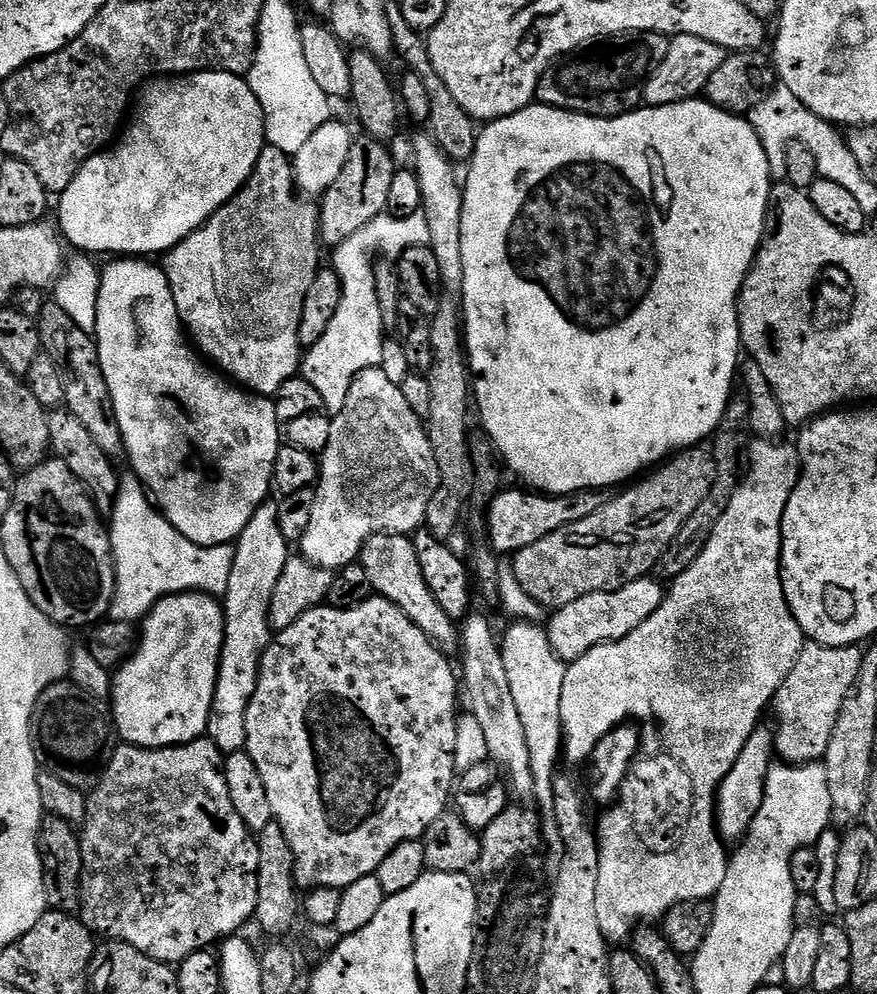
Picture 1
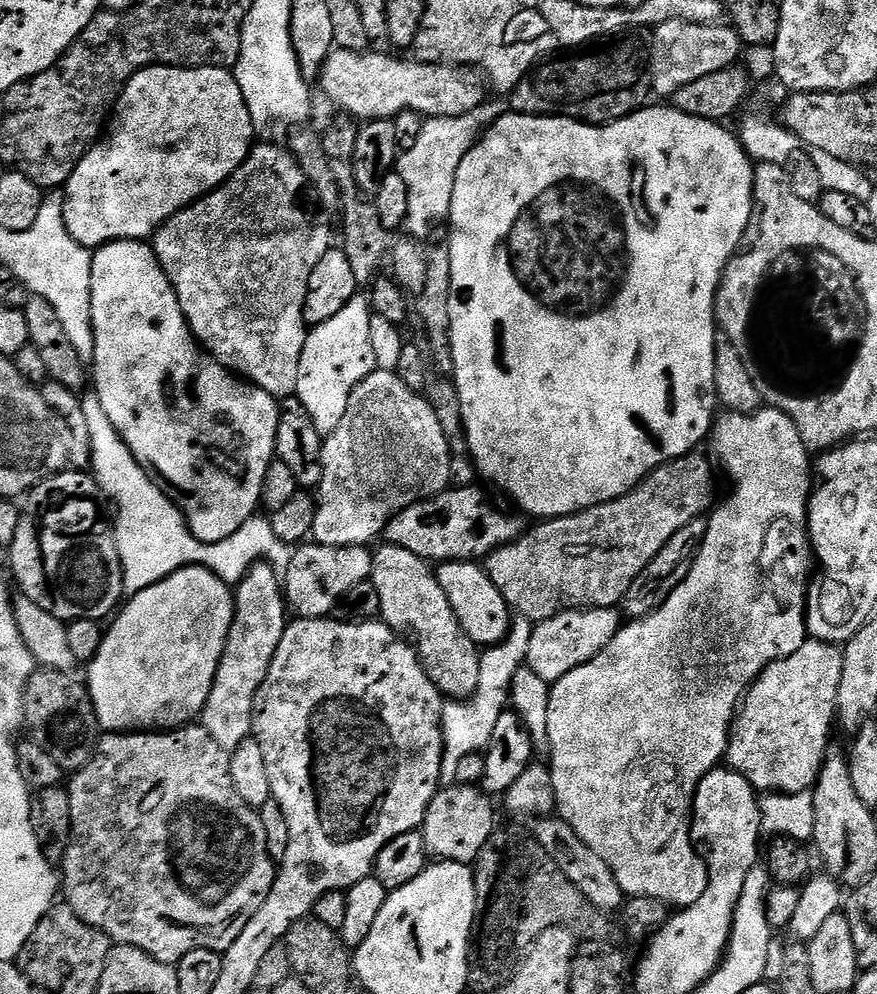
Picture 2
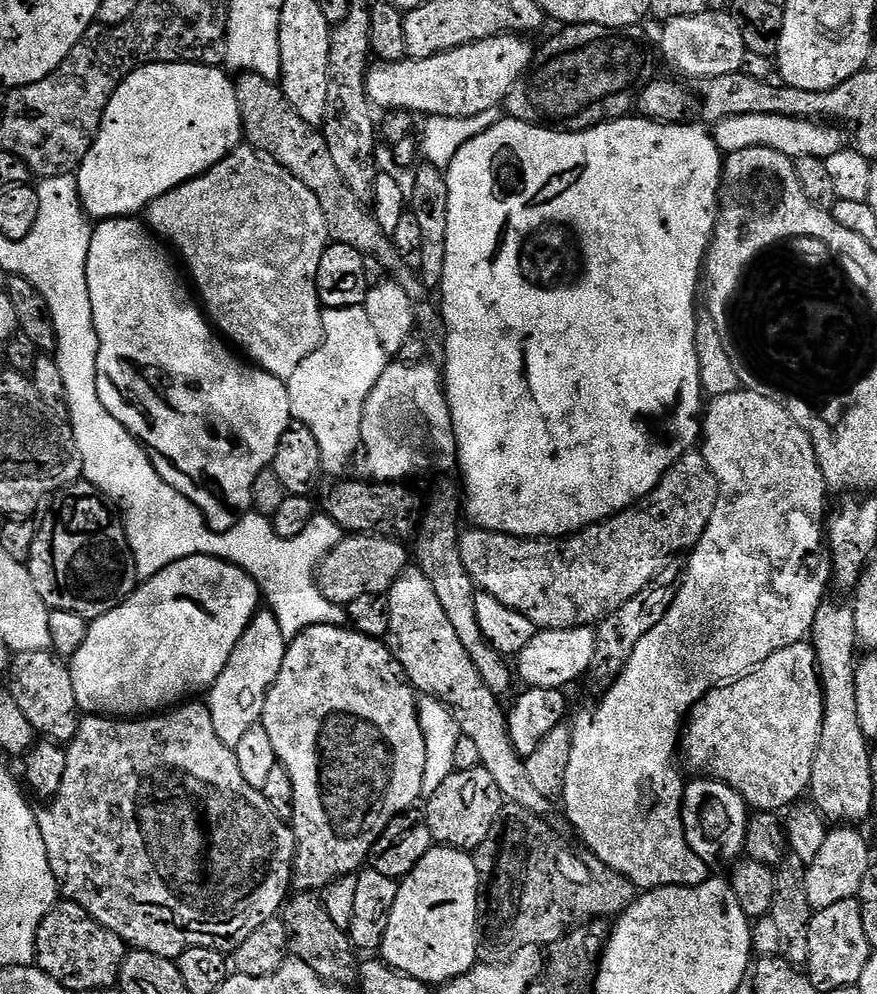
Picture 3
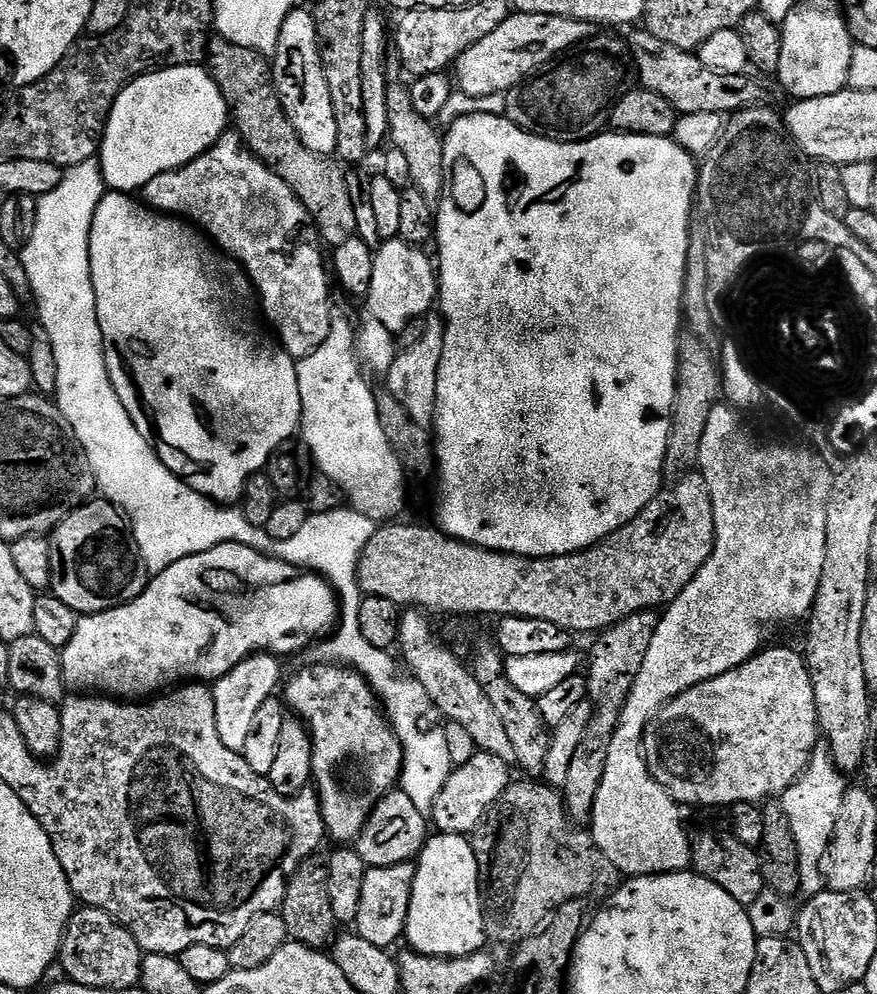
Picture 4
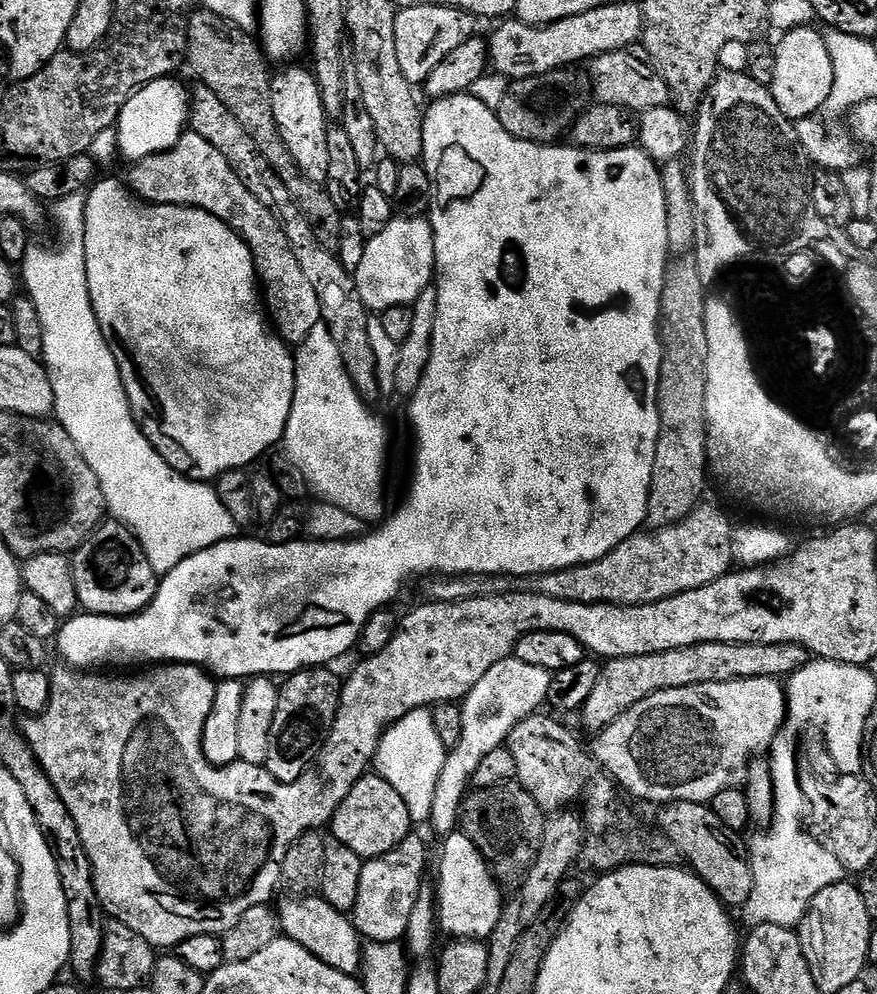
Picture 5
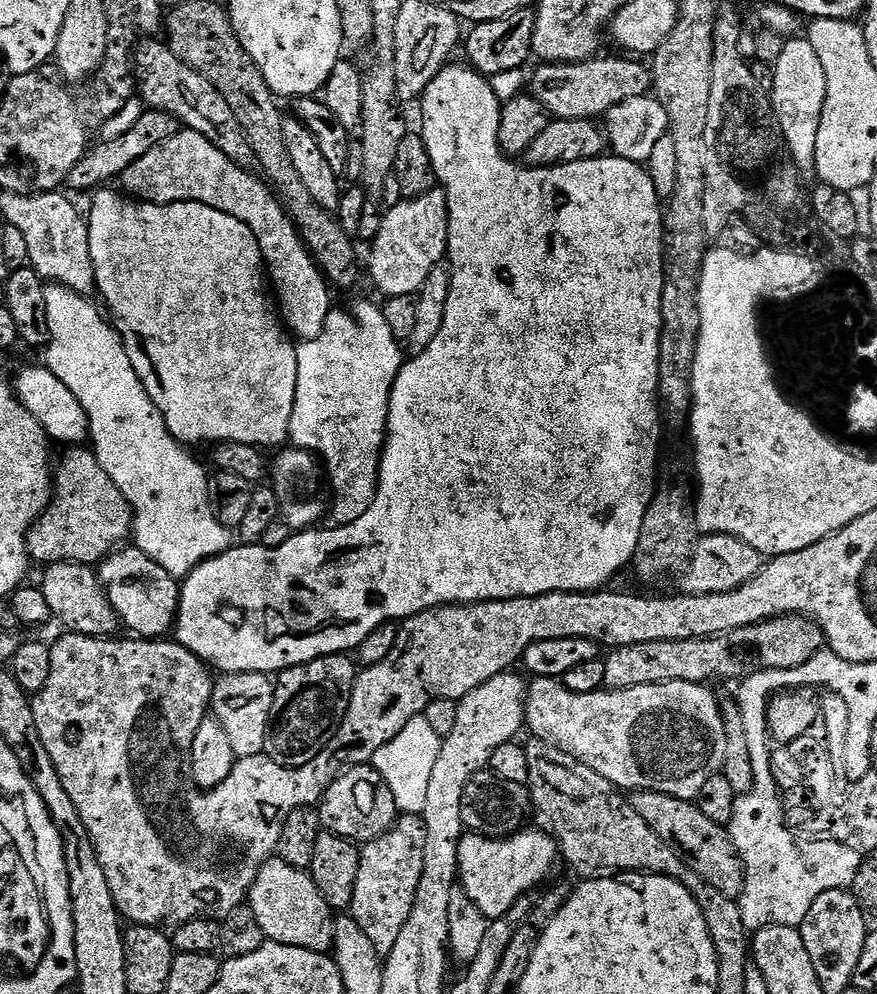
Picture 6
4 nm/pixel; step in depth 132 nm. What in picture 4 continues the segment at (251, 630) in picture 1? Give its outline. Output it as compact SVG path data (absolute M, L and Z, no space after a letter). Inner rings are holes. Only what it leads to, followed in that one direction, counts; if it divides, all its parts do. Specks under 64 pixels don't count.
M271 654L247 656L238 666L234 666L234 670L215 681L212 697L214 718L218 722L218 738L222 738L222 743L230 750L243 753L246 738L250 738L250 726L254 726L254 714L258 714L258 706L277 695L281 687L280 664L281 661Z

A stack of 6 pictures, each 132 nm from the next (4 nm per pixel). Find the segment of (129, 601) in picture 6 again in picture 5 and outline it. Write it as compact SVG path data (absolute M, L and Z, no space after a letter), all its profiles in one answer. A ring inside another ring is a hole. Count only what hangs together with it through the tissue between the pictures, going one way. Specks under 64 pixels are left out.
M119 522L101 523L83 545L71 553L70 567L76 598L85 613L94 616L135 616L156 597L158 574L150 566L140 541Z

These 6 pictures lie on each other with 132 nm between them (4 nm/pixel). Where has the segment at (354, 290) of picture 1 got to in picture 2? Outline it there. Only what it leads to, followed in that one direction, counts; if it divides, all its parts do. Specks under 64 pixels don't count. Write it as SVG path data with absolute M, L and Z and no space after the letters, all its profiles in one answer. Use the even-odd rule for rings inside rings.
M466 116L427 117L421 126L417 145L397 157L394 170L410 190L410 210L403 231L413 239L427 239L437 225L437 219L447 217L458 166L462 166L462 158L466 158L478 139L478 132L472 122ZM357 294L346 302L338 314L309 331L302 362L298 362L298 386L295 399L306 406L306 414L314 418L314 426L322 434L333 432L346 414L350 394L371 372L377 371L374 350L370 347L370 322L374 313L367 299Z

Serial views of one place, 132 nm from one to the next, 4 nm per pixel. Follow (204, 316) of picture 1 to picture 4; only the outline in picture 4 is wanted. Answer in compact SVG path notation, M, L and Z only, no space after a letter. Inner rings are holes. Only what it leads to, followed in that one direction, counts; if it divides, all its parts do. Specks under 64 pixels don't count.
M236 130L225 131L209 152L203 152L186 166L150 178L142 189L142 200L157 212L183 218L201 229L208 228L207 235L214 241L215 247L235 260L246 273L258 297L258 304L264 307L269 322L276 327L279 343L291 356L303 358L322 346L330 332L334 309L328 301L330 272L327 267L324 269L317 230L306 206L291 186L245 147Z

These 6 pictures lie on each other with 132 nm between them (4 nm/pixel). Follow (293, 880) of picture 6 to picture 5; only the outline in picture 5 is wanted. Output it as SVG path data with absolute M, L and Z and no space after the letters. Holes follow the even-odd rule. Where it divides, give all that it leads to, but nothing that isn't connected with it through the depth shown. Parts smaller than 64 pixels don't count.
M316 894L303 898L288 898L281 908L278 908L278 928L287 939L298 942L310 954L314 954L326 966L338 970L347 976L356 976L360 972L362 959L362 937L356 931L355 924L345 913L334 910L327 902Z

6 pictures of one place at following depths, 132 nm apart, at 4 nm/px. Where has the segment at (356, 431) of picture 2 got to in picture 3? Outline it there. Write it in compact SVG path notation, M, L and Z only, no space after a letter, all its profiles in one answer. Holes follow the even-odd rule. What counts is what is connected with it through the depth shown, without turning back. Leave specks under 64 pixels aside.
M429 362L423 364L389 363L388 369L378 378L374 390L364 403L362 414L362 453L364 452L363 475L373 482L408 482L411 476L423 472L448 472L458 464L456 435L452 429L452 415L448 398L444 394L444 381L439 367Z

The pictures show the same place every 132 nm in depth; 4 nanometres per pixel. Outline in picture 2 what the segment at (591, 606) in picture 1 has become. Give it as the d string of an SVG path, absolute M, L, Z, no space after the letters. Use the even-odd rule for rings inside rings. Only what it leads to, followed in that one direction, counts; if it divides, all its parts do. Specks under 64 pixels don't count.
M577 608L570 612L559 612L554 618L541 620L533 627L526 661L527 667L532 668L551 686L566 674L570 674L570 670L593 660L616 637L616 633L620 631L621 627L622 616L616 608Z

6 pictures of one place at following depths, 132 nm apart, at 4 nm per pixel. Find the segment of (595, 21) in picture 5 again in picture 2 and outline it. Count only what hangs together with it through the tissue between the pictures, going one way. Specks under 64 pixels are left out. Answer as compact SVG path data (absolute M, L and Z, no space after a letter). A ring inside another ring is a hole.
M333 47L320 68L318 87L340 107L341 113L360 122L391 120L403 111L418 112L424 118L471 117L472 111L483 102L486 80L477 69L450 64L423 64L415 58L399 60L394 55Z

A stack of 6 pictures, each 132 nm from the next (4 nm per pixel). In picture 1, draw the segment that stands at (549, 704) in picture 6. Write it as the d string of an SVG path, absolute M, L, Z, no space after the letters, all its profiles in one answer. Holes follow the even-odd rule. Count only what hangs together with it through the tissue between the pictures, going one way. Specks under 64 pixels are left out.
M805 643L794 662L794 670L790 670L790 678L782 682L774 701L774 752L785 765L823 761L844 699L859 681L861 659L861 649L856 646L827 648L821 644Z

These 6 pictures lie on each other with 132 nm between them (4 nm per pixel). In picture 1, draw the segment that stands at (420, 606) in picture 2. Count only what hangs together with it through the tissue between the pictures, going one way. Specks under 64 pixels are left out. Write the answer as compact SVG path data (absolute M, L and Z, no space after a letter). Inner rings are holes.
M395 532L374 534L362 546L358 562L366 570L366 578L370 578L373 593L384 600L394 602L394 606L398 606L398 610L402 610L402 614L406 614L406 618L410 618L410 622L414 622L414 626L418 626L418 630L422 630L422 634L426 634L426 638L430 638L430 642L434 642L441 652L452 654L459 649L460 628L449 618L446 610L438 606L438 598L430 594L430 586L426 586L426 578L422 578L422 566L418 566L415 543L407 535Z

